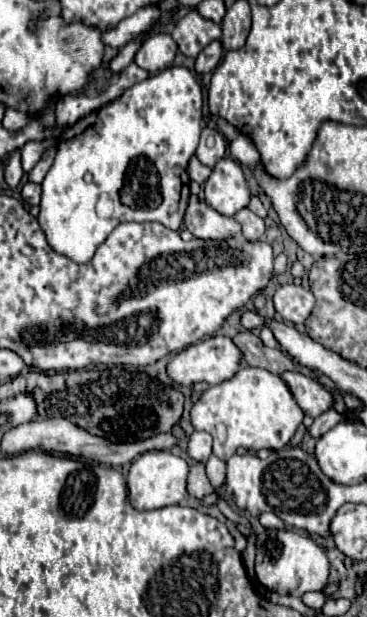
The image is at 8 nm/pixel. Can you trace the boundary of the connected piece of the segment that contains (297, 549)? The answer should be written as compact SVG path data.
M264 530L262 534L256 536L256 578L268 590L278 592L282 596L298 596L298 598L302 598L302 594L312 590L322 592L328 582L328 572L330 572L330 564L326 552L308 534L294 532L294 530Z

